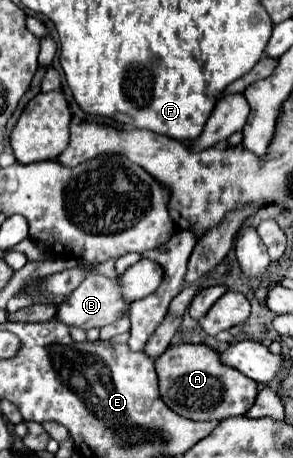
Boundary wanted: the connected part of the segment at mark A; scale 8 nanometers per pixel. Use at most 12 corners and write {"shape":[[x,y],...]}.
{"shape":[[207,345],[155,359],[161,401],[193,421],[245,415],[259,391]]}

